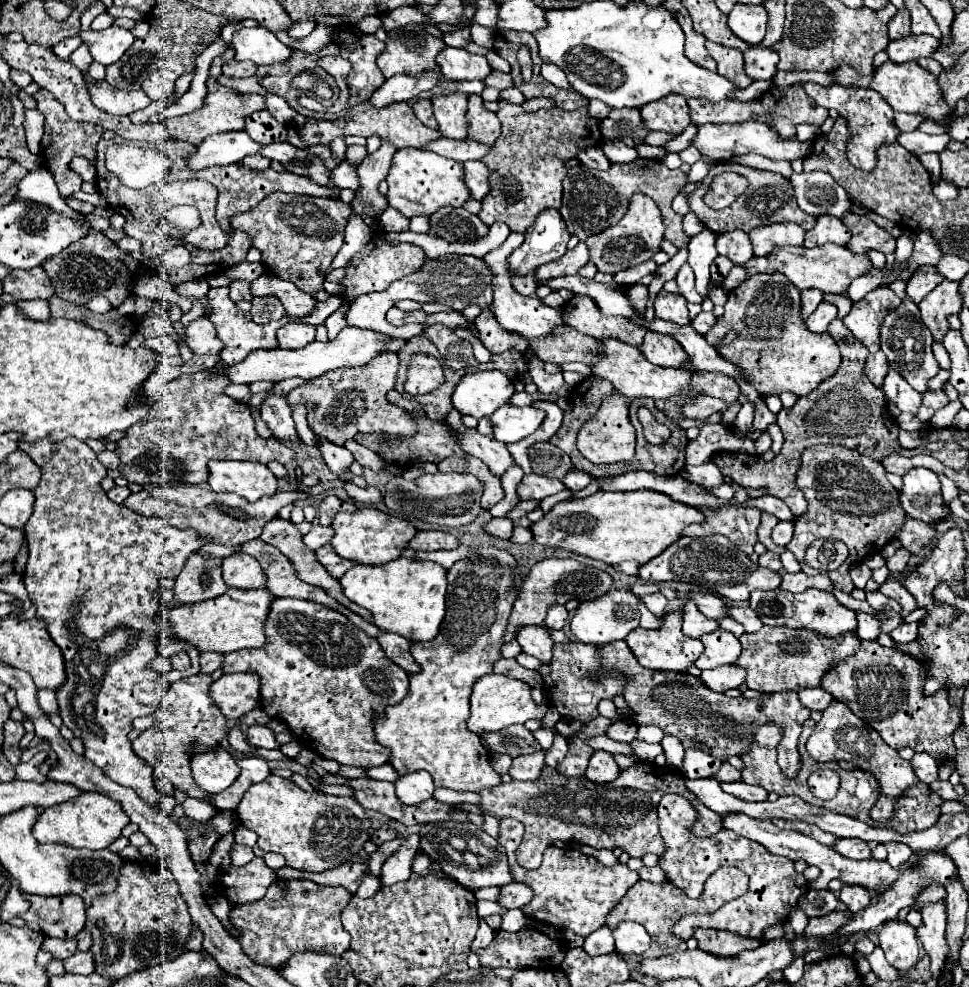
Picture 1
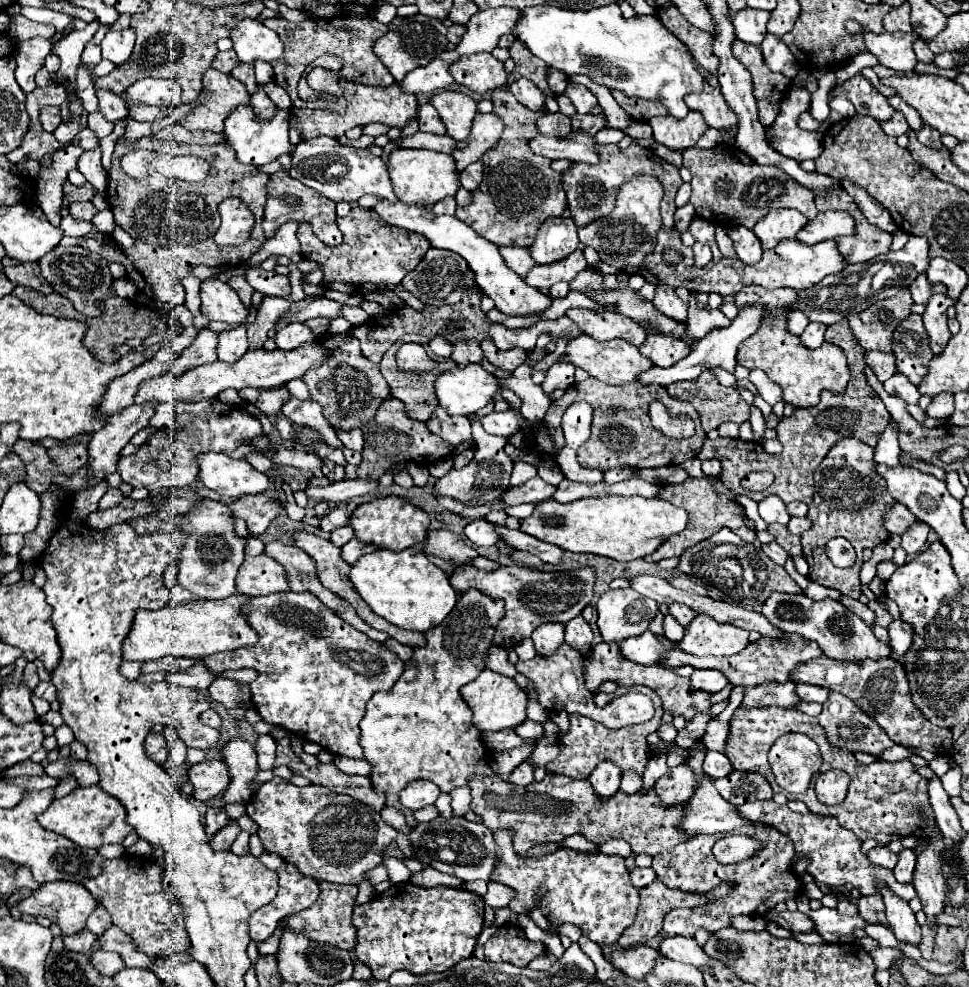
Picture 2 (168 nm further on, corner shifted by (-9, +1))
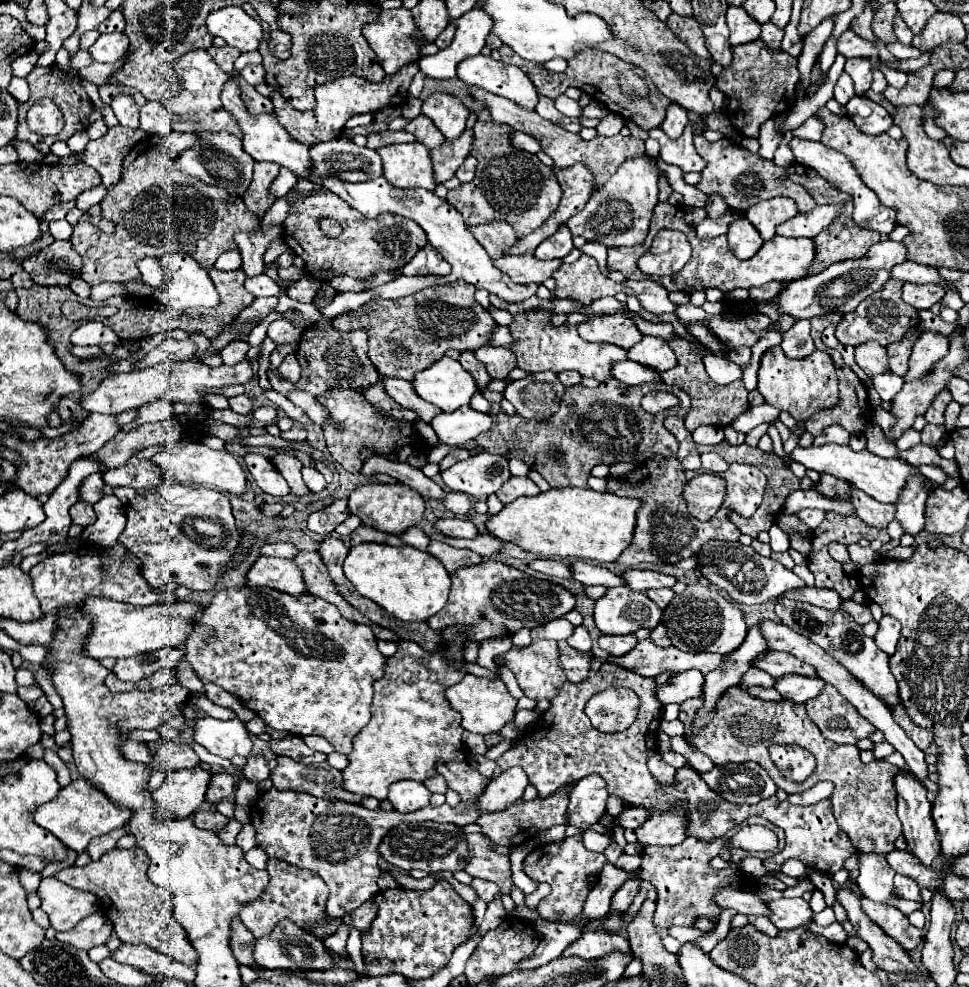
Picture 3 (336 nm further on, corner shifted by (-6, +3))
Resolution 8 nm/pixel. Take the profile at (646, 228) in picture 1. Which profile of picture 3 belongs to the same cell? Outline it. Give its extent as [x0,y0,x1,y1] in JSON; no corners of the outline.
[565,157,657,247]

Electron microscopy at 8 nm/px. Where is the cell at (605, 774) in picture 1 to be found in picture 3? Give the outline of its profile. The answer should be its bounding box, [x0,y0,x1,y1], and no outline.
[569,773,607,829]

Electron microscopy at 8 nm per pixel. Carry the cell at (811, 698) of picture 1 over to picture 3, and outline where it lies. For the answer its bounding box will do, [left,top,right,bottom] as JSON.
[775,675,823,703]

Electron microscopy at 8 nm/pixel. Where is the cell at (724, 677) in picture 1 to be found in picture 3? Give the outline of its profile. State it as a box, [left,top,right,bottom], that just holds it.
[657,671,705,705]

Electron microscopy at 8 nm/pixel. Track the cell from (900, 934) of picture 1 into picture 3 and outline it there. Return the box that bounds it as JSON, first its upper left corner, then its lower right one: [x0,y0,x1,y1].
[857,853,901,903]

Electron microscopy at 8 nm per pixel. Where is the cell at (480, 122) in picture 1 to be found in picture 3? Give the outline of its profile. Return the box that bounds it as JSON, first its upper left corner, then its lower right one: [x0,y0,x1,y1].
[431,129,473,183]

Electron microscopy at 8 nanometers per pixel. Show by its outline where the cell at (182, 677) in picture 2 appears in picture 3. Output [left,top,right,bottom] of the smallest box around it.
[139,669,177,691]

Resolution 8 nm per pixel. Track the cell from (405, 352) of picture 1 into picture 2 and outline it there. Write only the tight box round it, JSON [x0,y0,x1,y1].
[380,343,459,421]

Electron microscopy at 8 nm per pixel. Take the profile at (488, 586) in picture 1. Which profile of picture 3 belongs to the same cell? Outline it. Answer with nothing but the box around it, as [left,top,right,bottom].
[343,625,471,801]

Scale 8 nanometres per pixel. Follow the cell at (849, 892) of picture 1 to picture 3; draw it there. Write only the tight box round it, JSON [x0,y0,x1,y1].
[861,897,923,951]

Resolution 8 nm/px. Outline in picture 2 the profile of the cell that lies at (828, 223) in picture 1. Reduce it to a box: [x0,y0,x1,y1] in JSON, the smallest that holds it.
[796,211,854,245]

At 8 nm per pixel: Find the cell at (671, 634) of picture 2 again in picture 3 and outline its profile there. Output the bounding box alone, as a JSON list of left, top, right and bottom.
[651,625,671,647]

